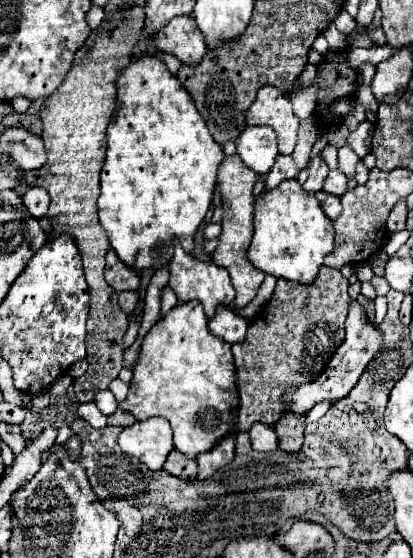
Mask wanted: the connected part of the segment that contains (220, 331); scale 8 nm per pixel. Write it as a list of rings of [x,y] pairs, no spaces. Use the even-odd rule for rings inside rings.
[[[217,306],[215,316],[209,320],[209,332],[217,338],[223,338],[229,344],[241,342],[243,334],[247,332],[247,326],[249,322],[227,306]]]

